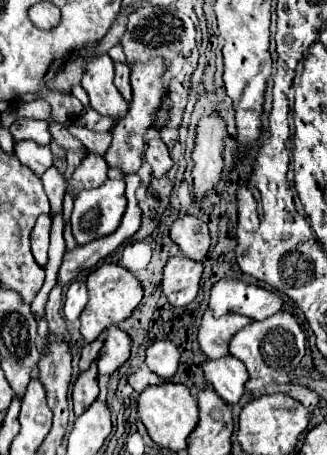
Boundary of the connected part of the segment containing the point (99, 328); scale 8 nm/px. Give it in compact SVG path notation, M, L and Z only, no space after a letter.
M106 262L88 276L88 296L90 296L90 300L84 308L84 312L80 314L80 332L86 342L94 342L108 326L130 318L132 310L142 300L142 286L132 272L128 272L126 268L122 268L114 262Z

